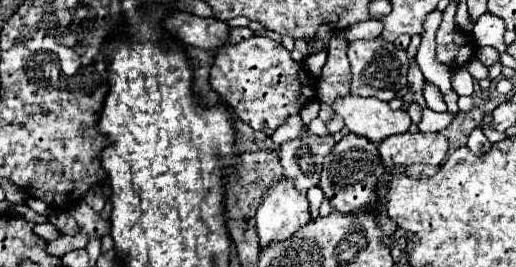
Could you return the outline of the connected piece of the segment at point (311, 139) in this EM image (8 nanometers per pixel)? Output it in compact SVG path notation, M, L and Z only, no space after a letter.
M304 135L300 139L282 143L280 163L284 177L292 179L296 189L302 193L318 185L324 157L334 149L332 137Z

